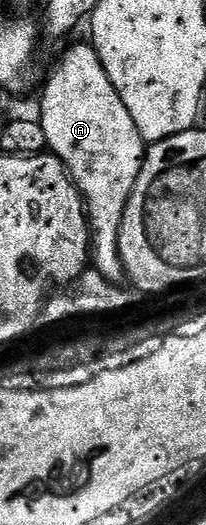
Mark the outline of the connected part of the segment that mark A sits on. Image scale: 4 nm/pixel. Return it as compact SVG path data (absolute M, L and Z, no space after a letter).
M92 43L73 44L61 56L61 61L53 68L45 89L41 92L41 113L39 119L43 134L47 134L48 151L59 157L69 172L69 179L85 201L85 215L89 221L91 233L91 260L95 268L112 282L125 276L124 264L118 250L119 230L127 202L133 193L135 182L139 178L141 161L145 159L147 142L135 126L135 118L121 101L121 96L107 78L99 54Z

